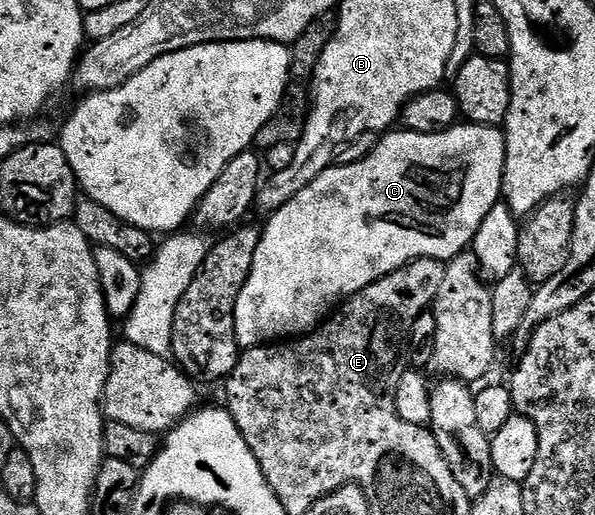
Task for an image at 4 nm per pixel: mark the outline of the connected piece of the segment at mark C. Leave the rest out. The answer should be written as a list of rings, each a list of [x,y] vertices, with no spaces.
[[[455,123],[438,133],[390,131],[364,158],[325,169],[296,199],[269,214],[246,285],[236,299],[239,350],[282,343],[313,333],[347,297],[421,257],[448,262],[473,246],[484,215],[500,203],[506,135],[492,125]]]

